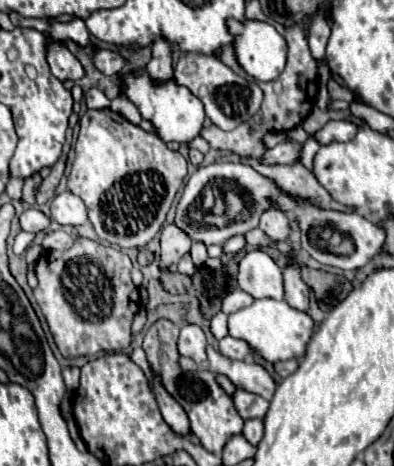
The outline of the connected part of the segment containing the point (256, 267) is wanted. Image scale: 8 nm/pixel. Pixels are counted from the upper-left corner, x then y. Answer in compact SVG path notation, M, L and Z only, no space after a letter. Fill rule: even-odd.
M252 250L240 260L238 286L252 298L284 298L282 270L262 250Z

